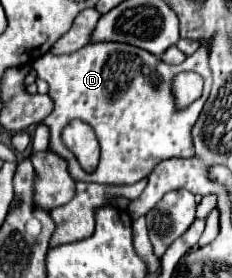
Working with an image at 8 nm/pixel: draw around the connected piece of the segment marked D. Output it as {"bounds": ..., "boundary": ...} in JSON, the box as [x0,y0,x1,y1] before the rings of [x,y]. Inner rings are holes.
{"bounds":[33,41,213,185],"boundary":[[[113,41],[89,43],[75,53],[47,53],[33,63],[41,79],[49,83],[49,97],[55,103],[53,113],[43,121],[49,125],[49,147],[69,161],[69,171],[75,181],[131,185],[149,177],[155,165],[173,157],[191,157],[191,129],[210,94],[213,77],[209,69],[209,51],[201,45],[183,65],[167,65],[153,53]],[[179,71],[195,71],[203,75],[203,93],[185,109],[173,105],[171,79]],[[81,119],[95,129],[101,145],[101,159],[93,173],[83,171],[77,157],[61,141],[61,133],[69,121]]]}

